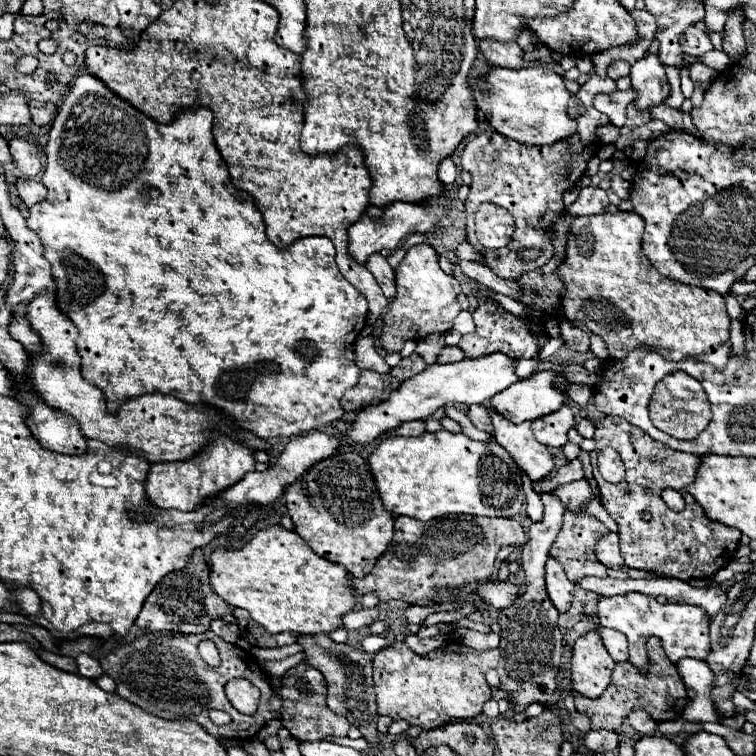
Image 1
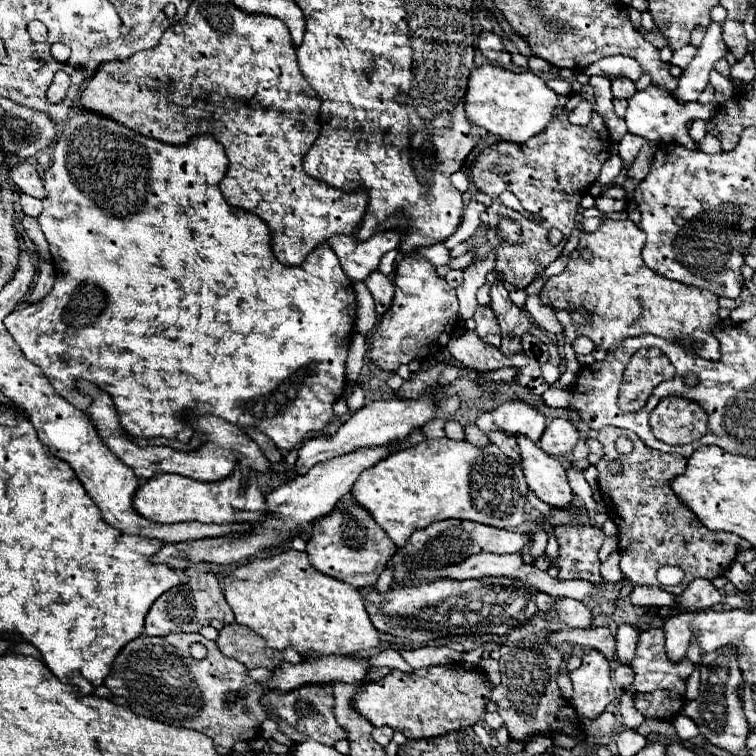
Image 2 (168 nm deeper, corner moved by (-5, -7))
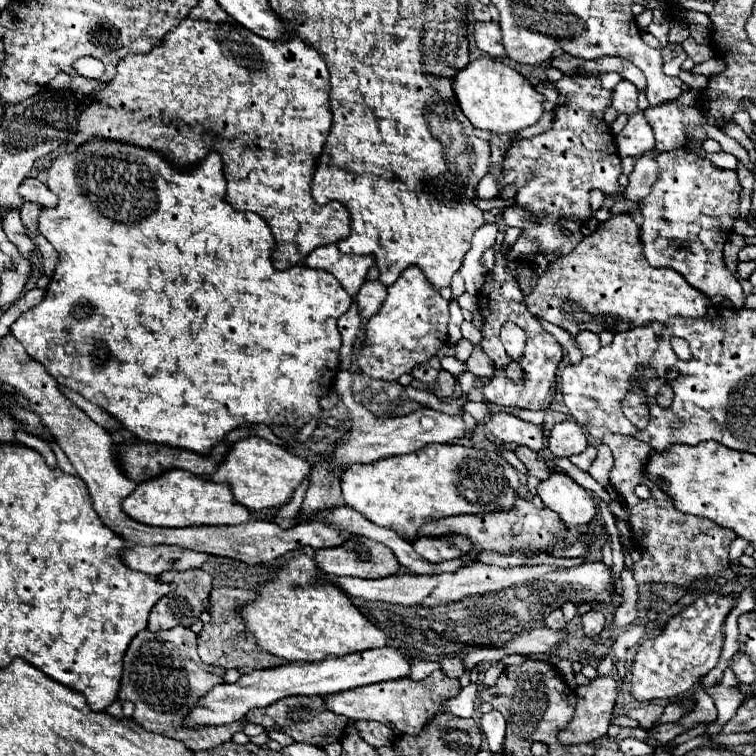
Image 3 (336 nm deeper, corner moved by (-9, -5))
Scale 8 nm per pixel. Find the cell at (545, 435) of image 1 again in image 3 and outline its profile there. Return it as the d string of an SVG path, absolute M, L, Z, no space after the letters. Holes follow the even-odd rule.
M561 421L551 429L549 449L557 457L569 457L587 447L587 435L575 421Z

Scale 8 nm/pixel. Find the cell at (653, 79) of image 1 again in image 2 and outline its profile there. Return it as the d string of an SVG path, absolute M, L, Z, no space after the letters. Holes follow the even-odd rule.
M647 87L645 91L637 91L635 97L629 99L629 107L627 107L627 115L625 115L625 123L627 123L627 131L631 135L655 141L655 143L678 143L684 145L690 150L698 150L698 146L688 134L687 123L695 121L695 119L711 119L715 115L715 107L711 103L687 103L687 107L675 103L675 99L671 99L671 93L663 91L661 87Z

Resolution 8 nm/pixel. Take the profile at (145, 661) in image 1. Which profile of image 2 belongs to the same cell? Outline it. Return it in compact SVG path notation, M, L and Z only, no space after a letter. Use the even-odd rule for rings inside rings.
M173 633L165 637L139 635L119 651L105 685L113 695L125 697L129 709L137 715L211 737L219 755L229 755L237 741L255 739L261 723L267 719L267 713L259 705L259 697L265 693L263 687L247 677L247 669L241 663L227 659L215 647L215 641L199 633ZM191 643L201 643L207 649L201 661L191 655ZM227 691L247 691L247 695L239 703L223 707L223 695Z

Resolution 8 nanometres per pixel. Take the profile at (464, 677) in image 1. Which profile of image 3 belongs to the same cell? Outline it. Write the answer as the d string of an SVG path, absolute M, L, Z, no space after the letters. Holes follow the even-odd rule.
M441 669L433 671L429 677L421 679L421 681L413 681L409 677L403 679L395 679L395 681L383 681L383 683L373 683L373 685L365 685L365 687L357 687L351 691L343 691L343 693L335 693L335 695L327 695L327 707L339 715L345 715L351 721L379 721L385 723L387 727L401 731L401 733L409 733L415 735L419 733L435 715L443 713L443 703L449 701L451 697L457 697L461 693L461 685L459 679L451 679L447 677Z

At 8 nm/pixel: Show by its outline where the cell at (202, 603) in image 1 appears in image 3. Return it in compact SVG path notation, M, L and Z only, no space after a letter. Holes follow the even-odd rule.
M203 569L193 571L173 571L167 581L177 583L175 597L165 595L149 613L151 631L171 629L171 627L191 627L203 611L209 609L209 591L213 577Z

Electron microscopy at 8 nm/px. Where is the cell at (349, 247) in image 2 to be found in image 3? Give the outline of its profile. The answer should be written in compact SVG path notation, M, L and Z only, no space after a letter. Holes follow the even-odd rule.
M331 243L317 247L303 263L307 267L333 273L341 281L345 291L355 297L355 293L359 293L361 285L367 279L369 267L375 265L375 259L371 255L343 255L337 243Z

